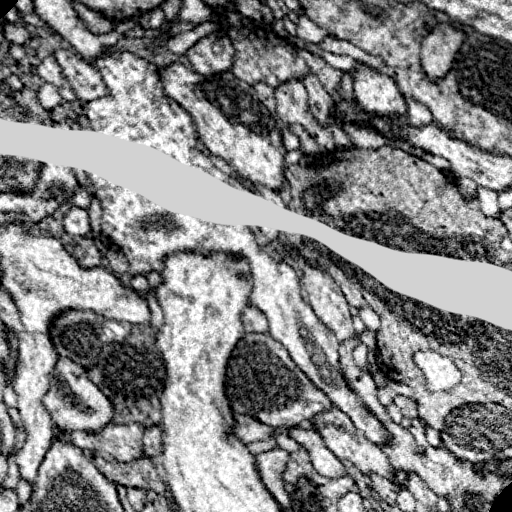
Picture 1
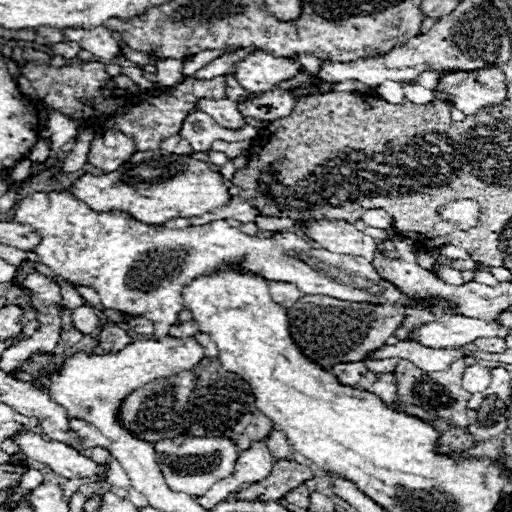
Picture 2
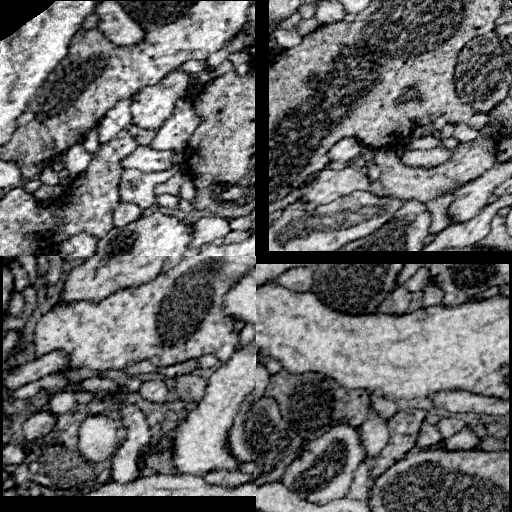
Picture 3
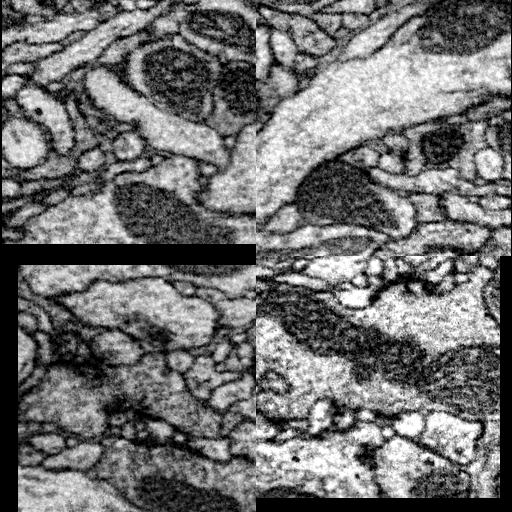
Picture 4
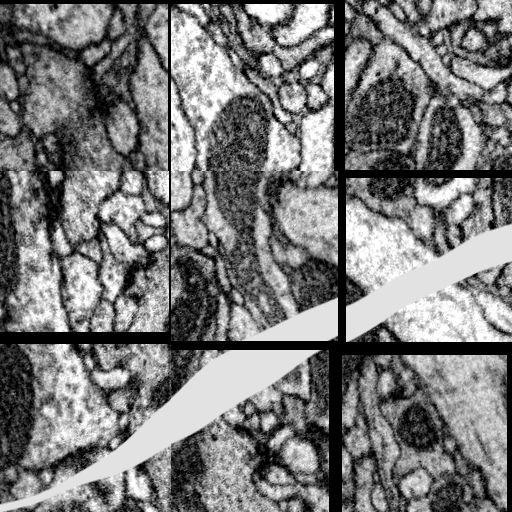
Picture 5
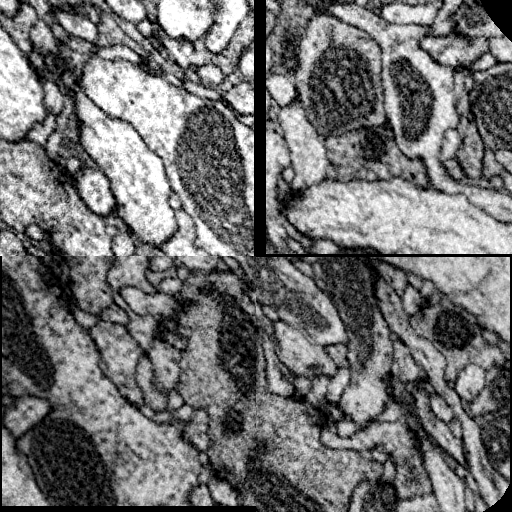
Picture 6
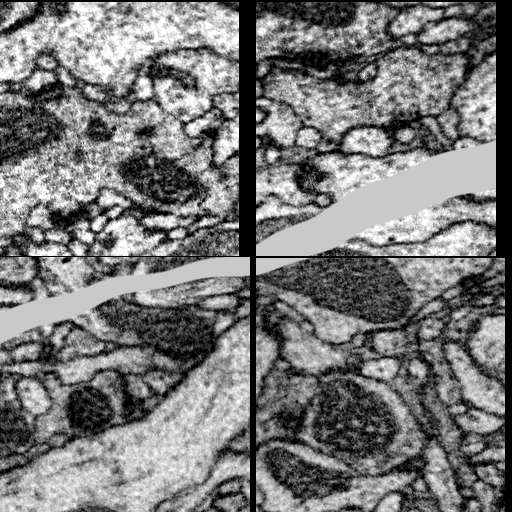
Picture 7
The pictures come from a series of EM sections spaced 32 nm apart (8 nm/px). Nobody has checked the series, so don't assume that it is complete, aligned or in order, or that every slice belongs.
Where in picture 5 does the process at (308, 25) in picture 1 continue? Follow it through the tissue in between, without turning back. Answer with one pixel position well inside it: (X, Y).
(54, 176)

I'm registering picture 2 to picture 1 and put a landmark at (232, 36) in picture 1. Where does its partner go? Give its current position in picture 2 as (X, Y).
(114, 123)

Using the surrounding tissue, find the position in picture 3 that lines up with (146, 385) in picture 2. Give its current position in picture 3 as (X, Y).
(245, 408)

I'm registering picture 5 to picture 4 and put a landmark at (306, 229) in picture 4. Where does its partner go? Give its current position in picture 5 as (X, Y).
(283, 279)

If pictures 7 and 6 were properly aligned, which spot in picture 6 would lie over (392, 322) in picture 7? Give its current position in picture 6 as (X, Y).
(223, 110)

